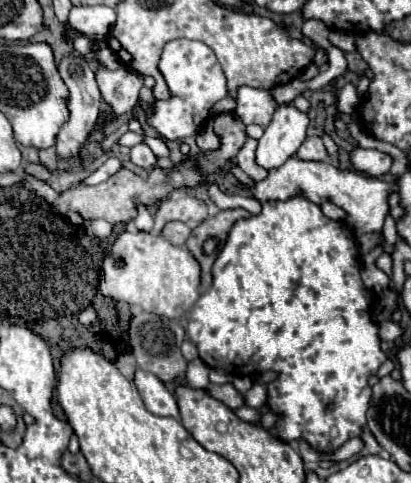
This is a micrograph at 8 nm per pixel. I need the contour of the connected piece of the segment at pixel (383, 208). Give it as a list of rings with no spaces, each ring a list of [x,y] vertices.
[[[291,156],[283,166],[269,170],[267,180],[257,182],[251,190],[259,202],[273,202],[273,200],[289,200],[295,196],[303,196],[313,204],[323,204],[325,200],[337,204],[347,212],[347,228],[361,236],[361,234],[381,234],[383,222],[387,218],[387,194],[393,188],[395,180],[373,178],[361,174],[353,168],[337,168],[329,162],[307,162]]]

